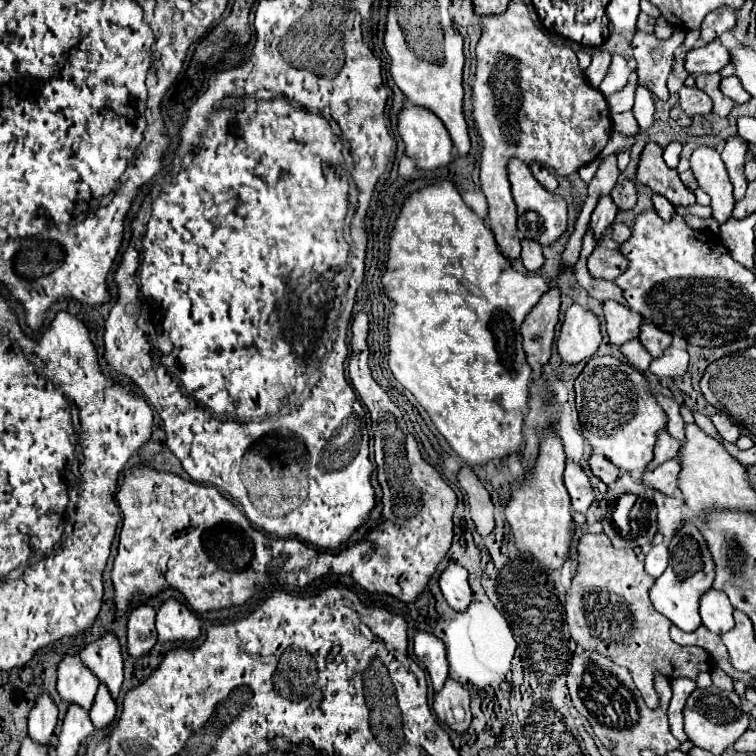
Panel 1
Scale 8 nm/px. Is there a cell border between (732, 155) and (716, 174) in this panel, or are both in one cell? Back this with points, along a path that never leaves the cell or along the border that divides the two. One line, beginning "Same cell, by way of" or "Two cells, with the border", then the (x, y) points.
Two cells, with the border (720, 150), (721, 160), (724, 162), (726, 171), (728, 172), (729, 180), (732, 182), (733, 196), (737, 202)

